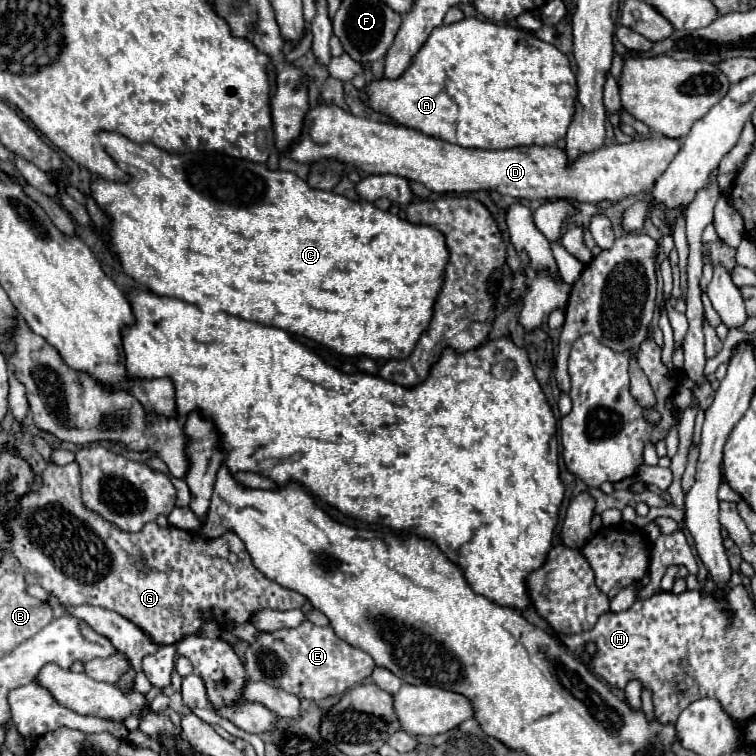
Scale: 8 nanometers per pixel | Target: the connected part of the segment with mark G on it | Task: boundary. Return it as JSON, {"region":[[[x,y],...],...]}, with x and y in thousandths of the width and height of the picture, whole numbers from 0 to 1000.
{"region":[[[99,611],[86,616],[65,614],[54,630],[54,646],[30,653],[22,669],[12,677],[9,701],[15,706],[15,733],[36,757],[49,765],[49,772],[60,783],[70,786],[86,802],[120,799],[155,810],[192,833],[197,847],[210,854],[231,852],[245,841],[261,841],[266,825],[274,820],[284,820],[292,831],[298,831],[306,823],[332,823],[332,815],[351,804],[377,810],[385,804],[398,804],[406,796],[401,786],[380,780],[345,759],[311,704],[298,704],[290,712],[266,712],[250,701],[231,696],[210,698],[205,690],[197,690],[187,704],[168,706],[176,717],[173,730],[168,730],[163,722],[157,722],[155,712],[163,706],[155,701],[155,696],[112,672],[107,661],[104,616]]]}

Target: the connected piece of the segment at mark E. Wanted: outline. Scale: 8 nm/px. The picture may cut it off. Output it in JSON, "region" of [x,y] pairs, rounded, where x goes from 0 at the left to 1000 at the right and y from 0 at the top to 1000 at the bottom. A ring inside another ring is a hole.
{"region":[[[409,820],[393,831],[348,836],[324,862],[324,886],[332,899],[348,899],[358,907],[374,910],[382,918],[390,918],[393,923],[409,926],[427,926],[433,921],[454,918],[488,897],[493,884],[496,876],[485,862],[446,844],[438,828],[425,831]]]}

